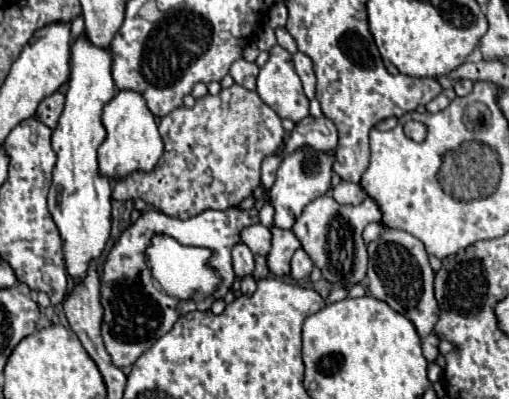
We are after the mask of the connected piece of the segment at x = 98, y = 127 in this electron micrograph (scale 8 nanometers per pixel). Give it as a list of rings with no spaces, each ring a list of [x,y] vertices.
[[[85,33],[79,35],[71,45],[71,73],[67,85],[65,109],[51,139],[57,163],[49,189],[49,211],[63,239],[67,273],[79,281],[85,277],[89,261],[101,255],[111,231],[111,185],[107,177],[99,175],[97,167],[97,149],[107,135],[101,113],[117,93],[111,77],[111,47],[95,47]]]

